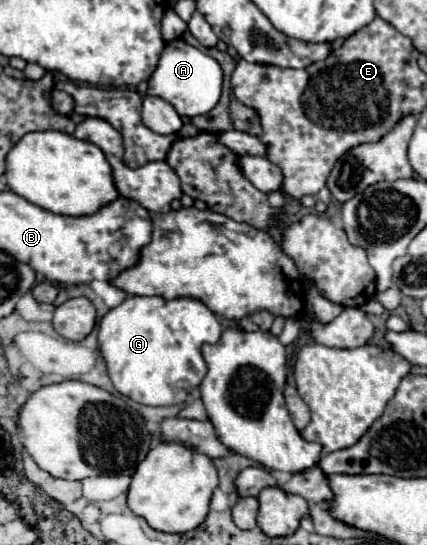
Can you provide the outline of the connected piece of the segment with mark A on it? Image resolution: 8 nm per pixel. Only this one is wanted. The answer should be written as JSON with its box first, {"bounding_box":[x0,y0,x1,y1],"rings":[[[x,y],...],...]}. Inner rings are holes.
{"bounding_box":[147,39,223,117],"rings":[[[175,39],[165,45],[157,69],[149,77],[147,95],[167,99],[167,103],[171,103],[179,115],[197,117],[209,113],[217,105],[221,97],[221,87],[223,87],[223,69],[219,61],[205,55],[197,47],[187,45],[183,39]]]}

